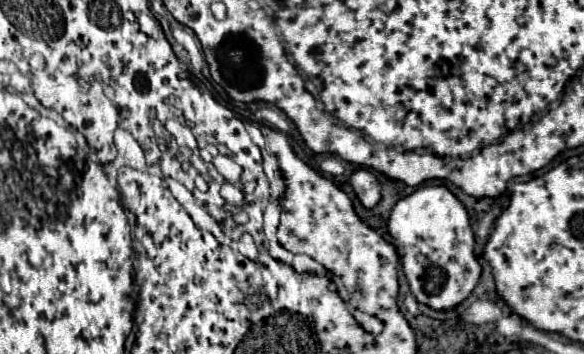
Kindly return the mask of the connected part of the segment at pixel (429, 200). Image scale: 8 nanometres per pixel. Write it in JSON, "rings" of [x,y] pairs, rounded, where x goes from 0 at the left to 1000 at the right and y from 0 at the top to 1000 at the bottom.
{"rings":[[[723,525],[682,565],[664,616],[664,655],[685,689],[688,763],[719,859],[771,881],[808,831],[825,763],[812,723],[812,655],[798,588],[767,531]]]}

